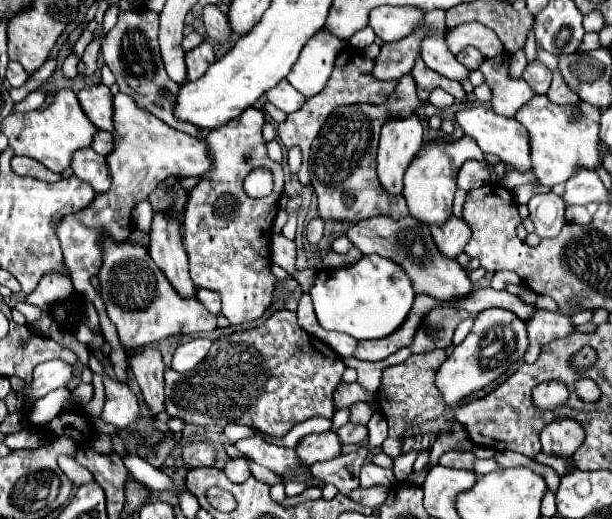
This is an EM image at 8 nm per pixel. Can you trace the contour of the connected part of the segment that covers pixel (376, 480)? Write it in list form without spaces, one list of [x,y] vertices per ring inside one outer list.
[[[373,462],[363,464],[361,468],[361,488],[373,488],[373,486],[395,486],[395,474],[391,468],[381,468]]]

